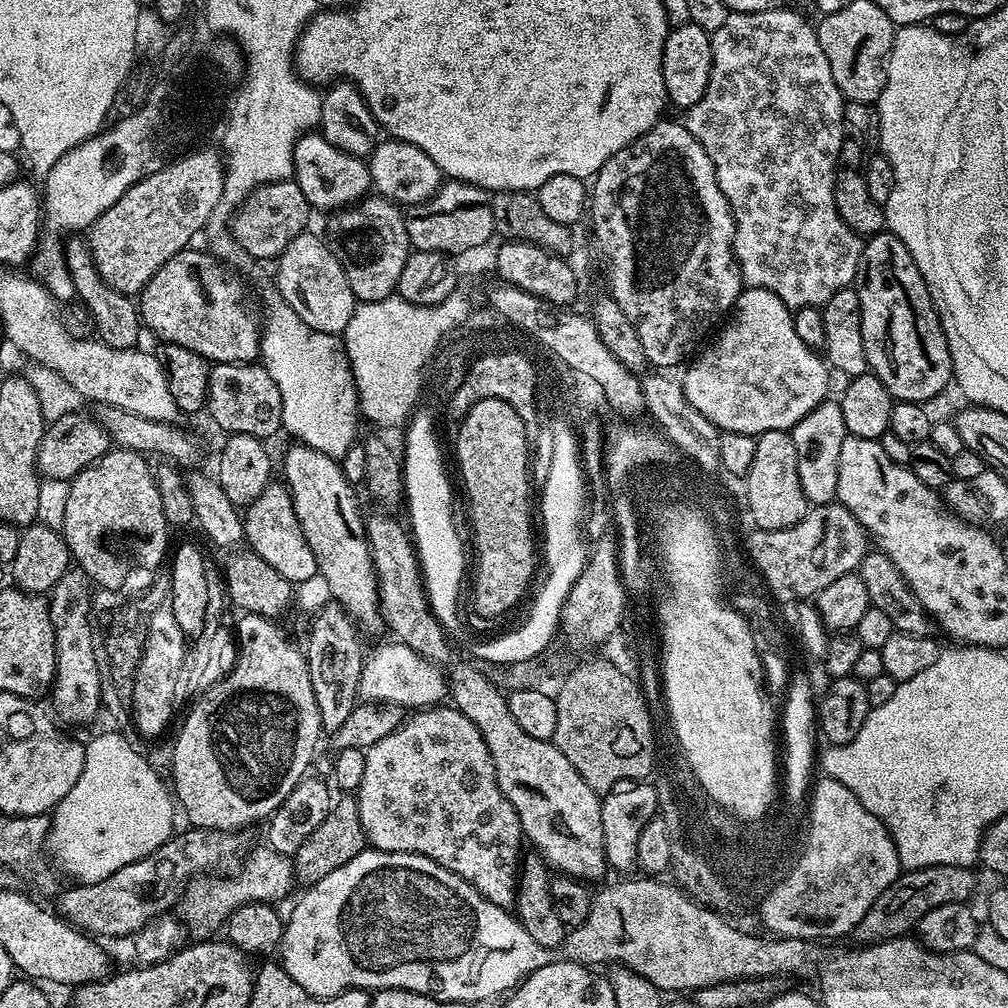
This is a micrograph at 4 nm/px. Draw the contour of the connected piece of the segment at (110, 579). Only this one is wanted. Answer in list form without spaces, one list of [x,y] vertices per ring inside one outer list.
[[[116,448],[110,450],[105,456],[97,462],[91,464],[86,470],[82,470],[70,482],[69,497],[66,499],[65,520],[62,527],[62,535],[68,544],[68,551],[71,559],[79,566],[82,571],[92,581],[93,585],[109,588],[109,593],[116,594],[119,588],[124,588],[127,584],[140,584],[143,580],[148,580],[152,576],[152,571],[159,566],[164,560],[164,551],[168,548],[168,532],[170,526],[166,522],[166,514],[162,514],[162,494],[158,494],[158,486],[156,485],[156,477],[154,475],[153,465],[147,464],[145,457],[138,452],[131,452],[128,448]]]

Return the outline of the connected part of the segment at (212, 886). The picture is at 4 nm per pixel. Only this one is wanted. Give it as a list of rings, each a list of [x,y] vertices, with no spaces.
[[[261,846],[261,848],[256,848],[249,854],[248,861],[244,864],[244,869],[237,876],[232,876],[229,880],[212,879],[216,878],[189,879],[178,900],[178,908],[180,904],[179,919],[182,921],[187,935],[192,936],[191,939],[196,942],[209,939],[213,934],[219,933],[216,931],[219,928],[221,931],[227,925],[228,918],[232,915],[232,912],[241,908],[243,904],[272,904],[277,902],[276,900],[286,899],[288,891],[294,888],[294,864],[289,857],[282,856],[267,846]]]

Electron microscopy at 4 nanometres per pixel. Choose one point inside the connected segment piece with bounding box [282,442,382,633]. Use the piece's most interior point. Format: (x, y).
(325, 504)

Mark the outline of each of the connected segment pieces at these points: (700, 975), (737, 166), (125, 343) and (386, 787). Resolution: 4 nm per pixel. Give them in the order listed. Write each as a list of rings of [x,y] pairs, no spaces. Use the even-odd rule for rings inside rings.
[[[624,878],[621,884],[612,884],[609,888],[604,888],[601,892],[595,893],[592,905],[590,906],[590,914],[586,918],[586,922],[582,926],[571,929],[565,935],[564,940],[560,943],[558,949],[559,955],[566,960],[572,960],[576,964],[585,966],[600,966],[596,964],[611,965],[615,962],[617,965],[632,968],[640,976],[644,976],[658,990],[668,992],[680,992],[676,994],[692,994],[697,988],[709,988],[715,984],[725,984],[731,980],[757,980],[758,978],[766,978],[767,976],[787,977],[787,972],[800,972],[808,964],[808,948],[804,940],[789,940],[787,938],[767,938],[763,940],[760,936],[743,936],[738,929],[732,924],[727,924],[724,920],[719,920],[717,913],[713,909],[705,908],[703,904],[696,903],[691,896],[685,894],[675,883],[663,884],[660,878],[640,878],[644,880],[628,880],[632,878]]]
[[[787,6],[774,10],[762,10],[758,14],[738,14],[729,12],[726,22],[711,33],[712,37],[712,69],[710,82],[706,86],[706,94],[694,107],[687,109],[682,123],[684,127],[702,142],[702,150],[710,154],[710,162],[714,162],[714,174],[718,178],[718,186],[722,186],[722,194],[726,194],[726,202],[732,208],[732,217],[736,223],[732,239],[732,253],[736,255],[736,264],[740,267],[741,281],[747,287],[770,290],[770,294],[778,294],[780,301],[787,308],[820,308],[843,288],[849,287],[856,279],[860,251],[864,248],[864,240],[842,218],[834,202],[834,182],[836,181],[836,162],[840,158],[840,147],[844,137],[844,96],[834,82],[834,74],[830,74],[830,62],[826,62],[826,54],[822,54],[822,46],[816,37],[816,29],[807,24],[796,12]]]
[[[80,234],[69,235],[64,241],[64,257],[78,300],[92,311],[92,324],[96,327],[95,335],[99,340],[118,350],[137,347],[141,343],[139,340],[140,332],[142,333],[137,301],[114,290],[114,286],[107,284],[102,274],[98,274],[98,266],[94,262],[87,239]]]
[[[429,706],[423,710],[412,714],[412,717],[405,719],[400,727],[394,729],[386,738],[381,738],[379,742],[374,742],[364,754],[366,758],[366,770],[362,773],[360,787],[354,793],[354,799],[358,806],[358,818],[364,831],[364,839],[375,851],[378,852],[405,852],[415,856],[425,856],[434,861],[438,866],[453,872],[458,878],[462,878],[482,898],[494,902],[494,906],[511,909],[516,903],[516,885],[518,883],[518,865],[522,860],[520,852],[520,840],[522,844],[522,833],[520,831],[520,819],[510,806],[510,802],[502,794],[502,790],[496,781],[496,771],[494,762],[490,758],[490,750],[486,750],[486,742],[482,734],[478,734],[478,726],[466,718],[466,714],[459,712],[454,706]]]

